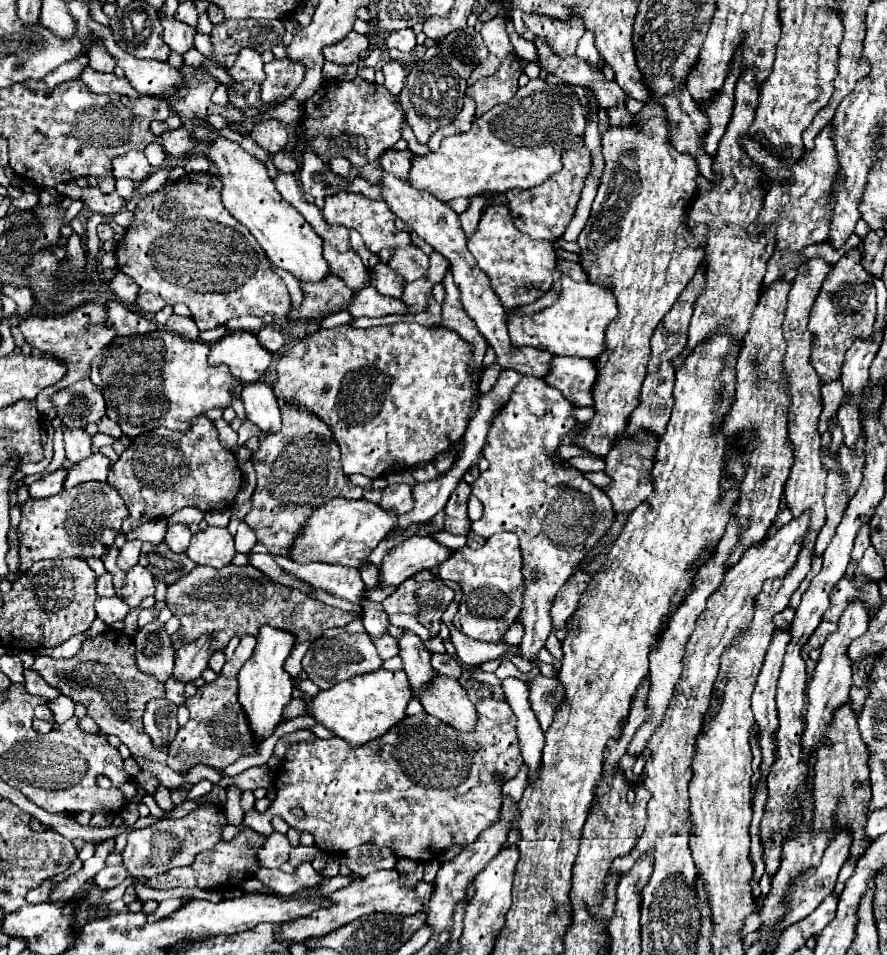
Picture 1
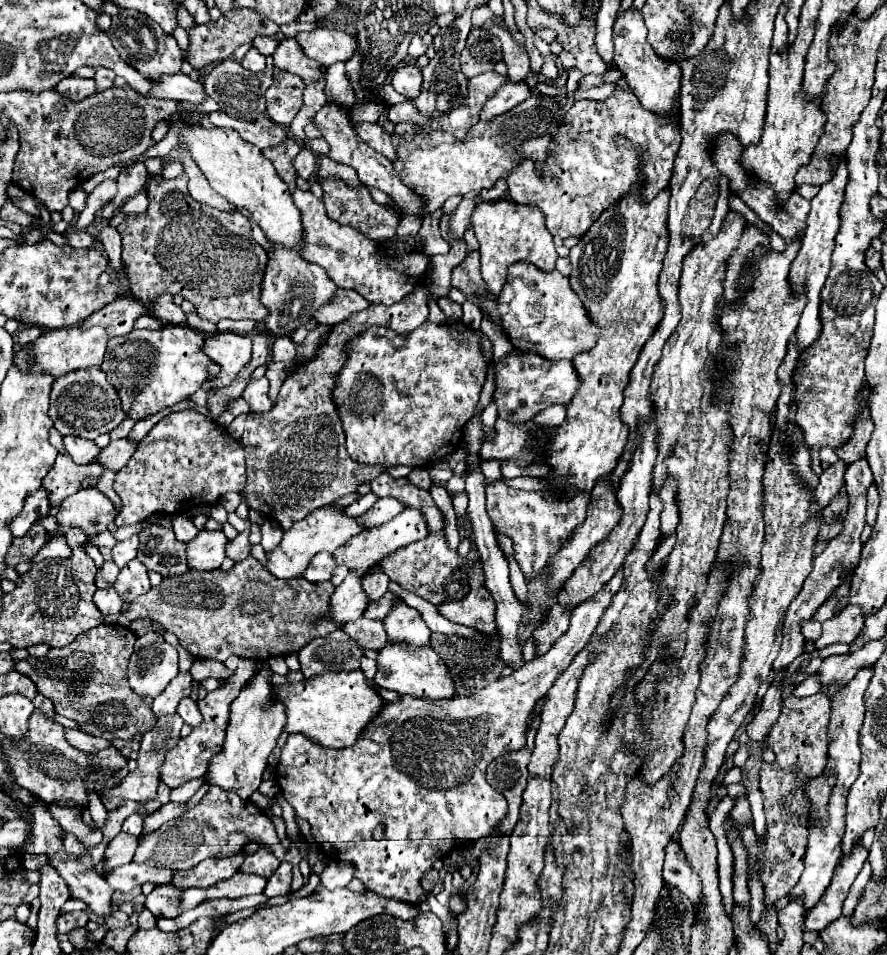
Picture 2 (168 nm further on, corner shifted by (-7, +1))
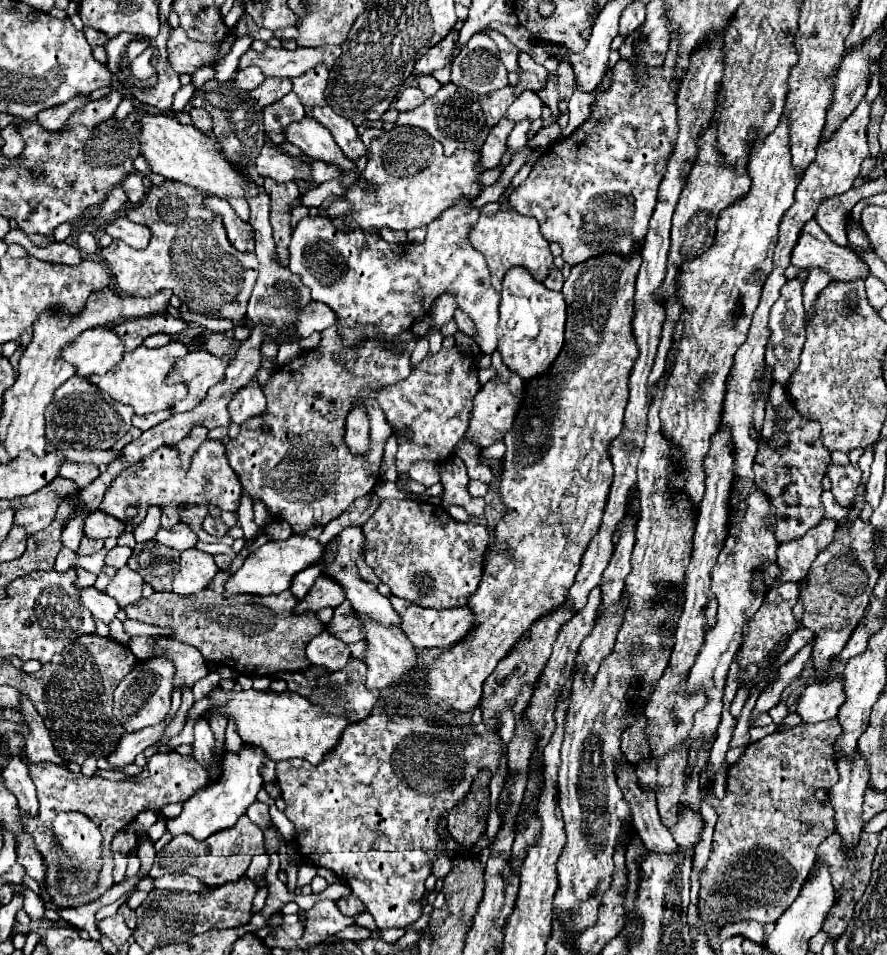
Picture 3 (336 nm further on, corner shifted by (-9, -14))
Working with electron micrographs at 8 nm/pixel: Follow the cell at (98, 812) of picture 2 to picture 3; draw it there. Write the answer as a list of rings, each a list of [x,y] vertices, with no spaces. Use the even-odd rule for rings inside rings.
[[[24,694],[22,696],[22,704],[18,708],[18,712],[24,716],[28,728],[30,728],[30,734],[26,738],[26,754],[28,754],[28,760],[32,764],[40,764],[40,762],[56,762],[58,766],[64,764],[64,760],[58,756],[58,752],[54,752],[54,746],[52,746],[52,738],[50,738],[50,732],[46,730],[44,722],[42,722],[42,716],[38,716],[36,708],[30,704],[30,698],[26,698]]]

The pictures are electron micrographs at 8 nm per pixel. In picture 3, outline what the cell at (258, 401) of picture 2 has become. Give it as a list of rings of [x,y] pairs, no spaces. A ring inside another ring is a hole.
[[[254,380],[254,384],[248,384],[246,388],[240,388],[238,392],[234,392],[234,396],[228,404],[228,412],[232,416],[232,422],[236,422],[236,424],[242,424],[250,416],[258,416],[264,410],[266,410],[266,398],[256,380]]]

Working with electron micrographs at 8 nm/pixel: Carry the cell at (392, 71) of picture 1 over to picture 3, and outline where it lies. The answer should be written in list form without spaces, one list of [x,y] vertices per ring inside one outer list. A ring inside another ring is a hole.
[[[406,88],[406,90],[402,92],[402,96],[396,100],[396,108],[398,108],[400,112],[412,110],[412,108],[420,106],[424,100],[426,100],[426,96],[424,96],[418,88]]]

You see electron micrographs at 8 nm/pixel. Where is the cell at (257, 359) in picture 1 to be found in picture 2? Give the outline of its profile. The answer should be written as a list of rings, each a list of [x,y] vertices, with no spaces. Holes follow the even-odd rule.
[[[216,333],[208,335],[204,343],[204,353],[222,367],[220,375],[208,381],[204,387],[228,387],[238,373],[252,359],[252,339],[248,335],[236,333]]]

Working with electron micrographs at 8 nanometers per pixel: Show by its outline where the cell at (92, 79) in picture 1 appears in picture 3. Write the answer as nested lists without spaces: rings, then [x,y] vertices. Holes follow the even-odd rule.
[[[76,96],[76,98],[72,98],[68,104],[60,104],[60,106],[54,106],[54,108],[50,108],[50,110],[40,112],[40,114],[36,116],[36,120],[38,120],[38,124],[40,124],[42,128],[56,132],[56,130],[60,130],[60,128],[68,122],[70,114],[74,114],[74,110],[86,106],[86,102],[88,102],[88,98]]]

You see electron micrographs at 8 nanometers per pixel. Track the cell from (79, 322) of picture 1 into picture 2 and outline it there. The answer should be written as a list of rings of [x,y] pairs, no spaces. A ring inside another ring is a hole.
[[[118,297],[110,305],[92,313],[80,327],[90,329],[94,325],[100,325],[108,329],[110,337],[118,337],[118,335],[126,335],[128,331],[132,331],[134,321],[144,313],[148,313],[148,309],[140,301],[132,297]]]

